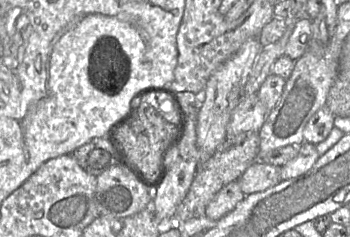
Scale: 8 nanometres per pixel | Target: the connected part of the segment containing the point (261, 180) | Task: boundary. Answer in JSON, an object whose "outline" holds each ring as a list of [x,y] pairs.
{"outline":[[[261,160],[253,162],[238,179],[240,188],[245,196],[262,192],[279,184],[281,166],[270,165]]]}

